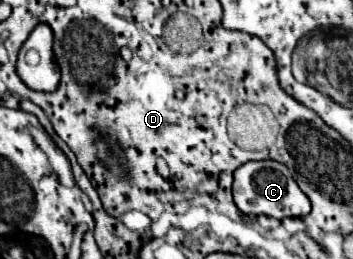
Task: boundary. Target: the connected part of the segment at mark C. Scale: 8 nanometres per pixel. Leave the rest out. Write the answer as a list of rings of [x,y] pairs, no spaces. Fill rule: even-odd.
[[[262,160],[262,162],[246,162],[234,172],[234,204],[244,214],[266,214],[272,218],[288,218],[288,216],[306,216],[310,212],[310,200],[308,196],[298,188],[296,180],[292,178],[290,170],[274,160]]]

